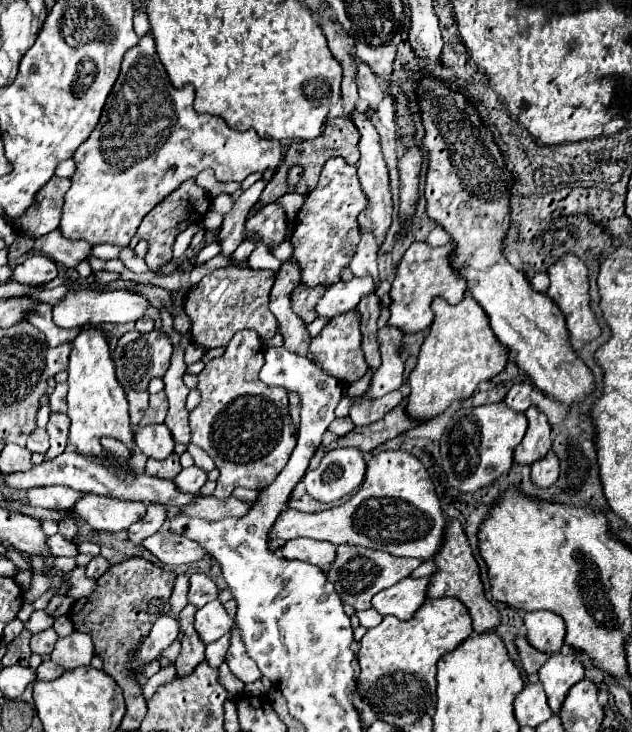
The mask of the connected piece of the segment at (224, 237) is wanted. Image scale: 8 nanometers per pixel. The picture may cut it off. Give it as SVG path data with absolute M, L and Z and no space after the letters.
M258 180L256 184L252 184L248 190L244 190L238 198L236 198L236 204L234 204L234 210L224 216L224 222L222 222L222 228L218 232L218 238L220 238L220 248L222 248L222 256L230 256L238 244L244 240L244 230L246 230L246 218L248 218L248 212L250 208L254 206L254 202L260 198L262 190L264 190L266 182L264 180Z

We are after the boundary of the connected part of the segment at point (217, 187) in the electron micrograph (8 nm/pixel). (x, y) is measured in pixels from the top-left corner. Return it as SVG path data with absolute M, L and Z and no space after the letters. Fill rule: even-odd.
M206 168L202 170L198 176L196 176L196 182L200 186L204 186L212 196L216 196L218 192L228 192L228 194L234 194L240 190L240 184L238 182L218 182L214 178L214 170L212 168Z

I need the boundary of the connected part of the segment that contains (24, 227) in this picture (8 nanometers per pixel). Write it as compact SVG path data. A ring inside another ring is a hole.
M54 176L52 180L48 180L48 184L44 184L36 196L36 204L32 204L32 208L22 218L18 218L14 226L20 232L28 232L34 236L42 236L58 228L64 194L68 188L70 188L68 178Z

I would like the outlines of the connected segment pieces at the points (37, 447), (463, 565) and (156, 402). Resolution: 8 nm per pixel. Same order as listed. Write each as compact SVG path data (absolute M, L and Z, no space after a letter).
M36 428L36 430L28 436L26 448L28 448L30 452L42 452L42 454L46 454L48 446L50 446L50 444L48 444L48 434L46 434L44 428Z
M448 518L446 530L444 530L444 542L442 542L440 550L434 554L432 562L436 564L436 572L430 576L430 584L428 584L426 594L430 598L444 598L444 596L458 598L468 608L470 618L472 618L472 628L476 634L482 634L482 632L496 628L496 624L500 622L500 614L484 596L484 586L480 580L480 568L472 556L472 548L468 544L466 532L456 518Z
M162 390L162 392L149 397L148 410L144 412L144 418L140 424L160 424L165 421L166 412L168 412L168 398Z

